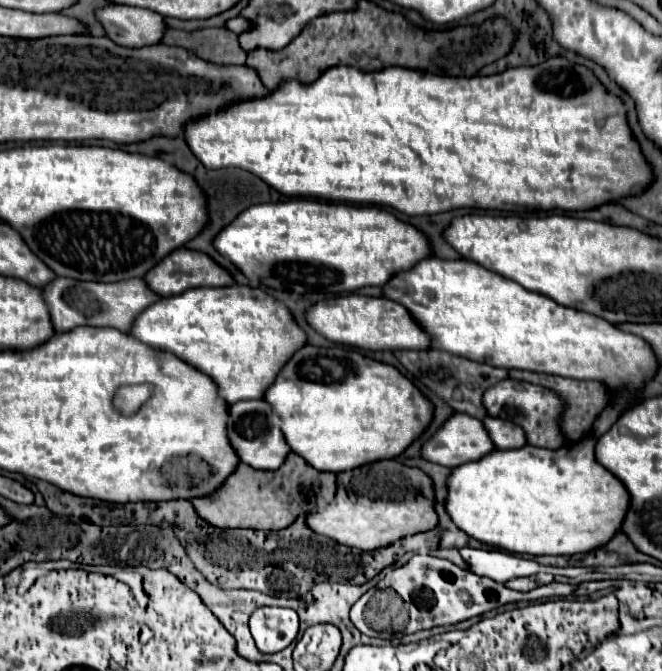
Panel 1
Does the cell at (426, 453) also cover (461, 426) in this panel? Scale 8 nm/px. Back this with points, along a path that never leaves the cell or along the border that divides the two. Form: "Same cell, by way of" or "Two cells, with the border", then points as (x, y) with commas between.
Same cell, by way of (442, 436)

